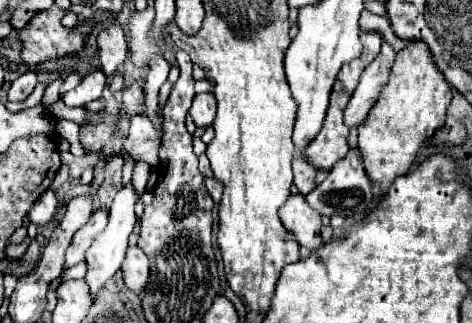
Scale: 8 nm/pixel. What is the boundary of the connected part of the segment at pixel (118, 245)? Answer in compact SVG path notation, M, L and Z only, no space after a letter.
M126 183L118 189L116 193L116 199L112 201L112 207L110 207L110 219L108 219L108 225L106 229L94 239L92 247L86 251L86 265L88 265L88 273L86 273L86 283L90 287L90 293L96 295L98 289L108 281L112 279L112 275L120 269L122 261L124 261L124 255L126 255L126 249L128 249L128 237L136 225L136 213L134 213L134 207L136 207L136 201L138 201L138 193L134 189L132 183Z

